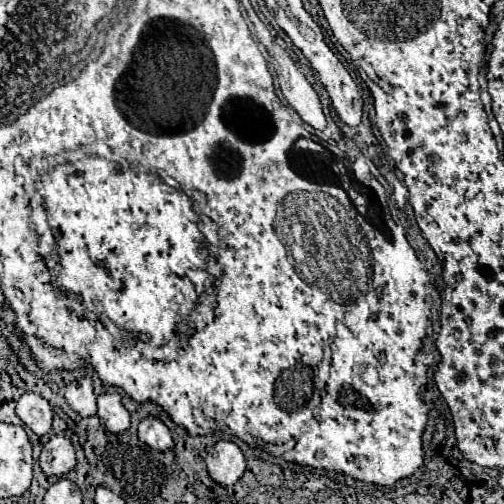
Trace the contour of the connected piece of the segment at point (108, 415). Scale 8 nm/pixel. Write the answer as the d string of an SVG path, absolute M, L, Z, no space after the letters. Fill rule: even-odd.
M101 393L97 397L97 415L111 433L123 433L131 425L131 415L119 393Z

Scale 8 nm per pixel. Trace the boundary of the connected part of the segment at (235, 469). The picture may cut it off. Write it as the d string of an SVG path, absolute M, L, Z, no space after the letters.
M219 439L207 453L207 471L219 485L233 485L245 473L245 455L237 443Z

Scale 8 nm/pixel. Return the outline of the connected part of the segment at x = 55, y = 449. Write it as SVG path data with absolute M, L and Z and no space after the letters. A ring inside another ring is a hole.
M53 435L43 445L39 463L41 463L41 469L43 469L45 475L61 477L61 475L69 473L75 467L75 463L77 463L71 439L65 437L65 435Z

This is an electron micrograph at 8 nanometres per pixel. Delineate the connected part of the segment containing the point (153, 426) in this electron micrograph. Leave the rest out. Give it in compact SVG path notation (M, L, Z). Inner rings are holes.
M147 415L145 419L141 419L141 423L139 423L139 437L151 449L157 449L157 451L169 451L169 449L173 449L171 431L157 417Z

